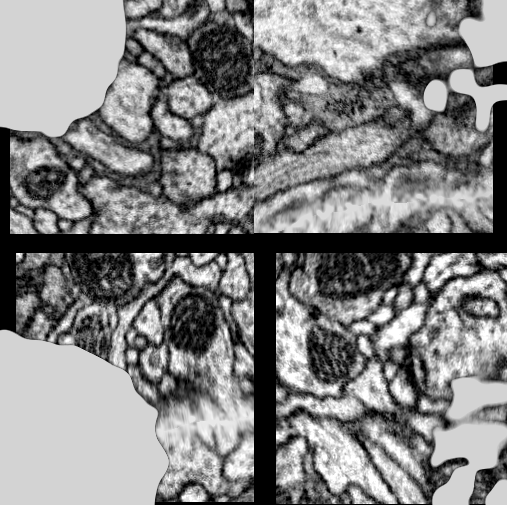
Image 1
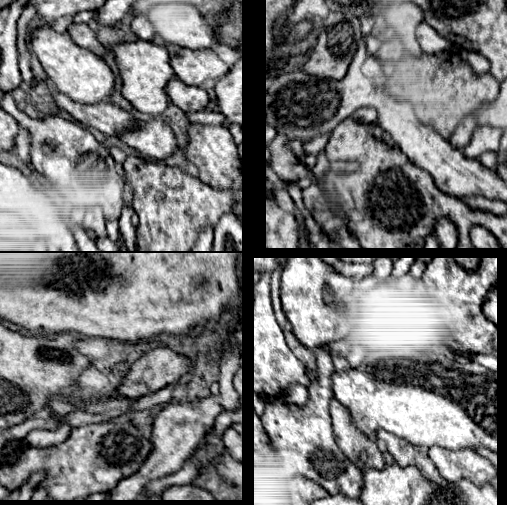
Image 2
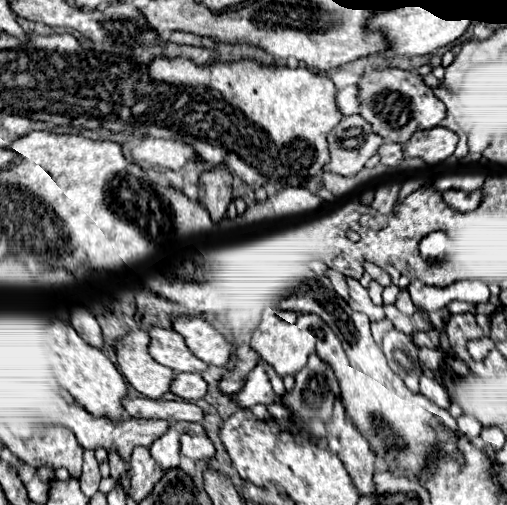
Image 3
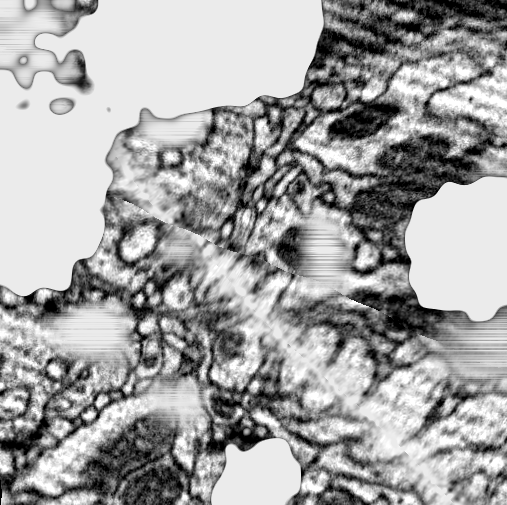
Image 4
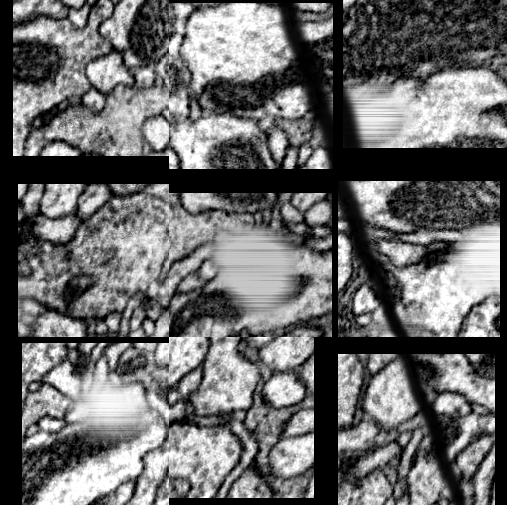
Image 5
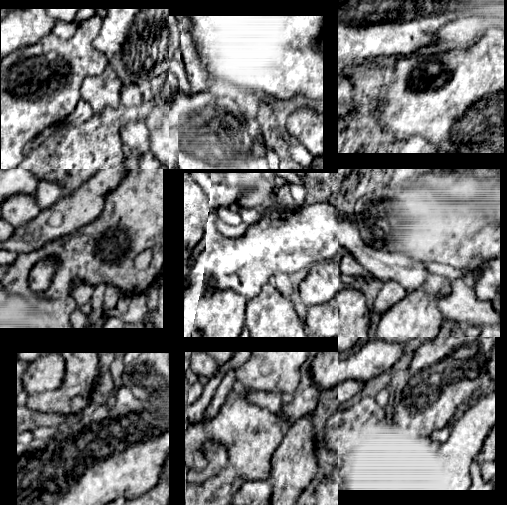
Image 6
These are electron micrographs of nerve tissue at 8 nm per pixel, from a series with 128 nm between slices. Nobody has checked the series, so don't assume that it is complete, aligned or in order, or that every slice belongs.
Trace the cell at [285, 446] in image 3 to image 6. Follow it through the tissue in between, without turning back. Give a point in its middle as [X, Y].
[251, 434]

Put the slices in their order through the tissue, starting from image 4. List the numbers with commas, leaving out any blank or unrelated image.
4, 3, 5, 6, 2, 1

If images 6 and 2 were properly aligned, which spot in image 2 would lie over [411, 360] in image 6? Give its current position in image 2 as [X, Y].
[90, 133]

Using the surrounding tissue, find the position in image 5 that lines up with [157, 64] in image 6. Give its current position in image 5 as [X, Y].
[168, 49]

